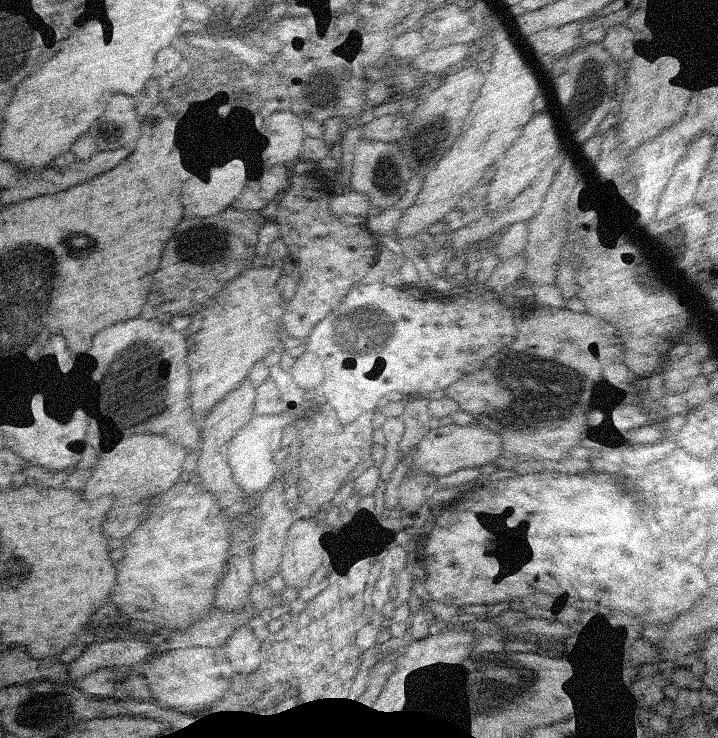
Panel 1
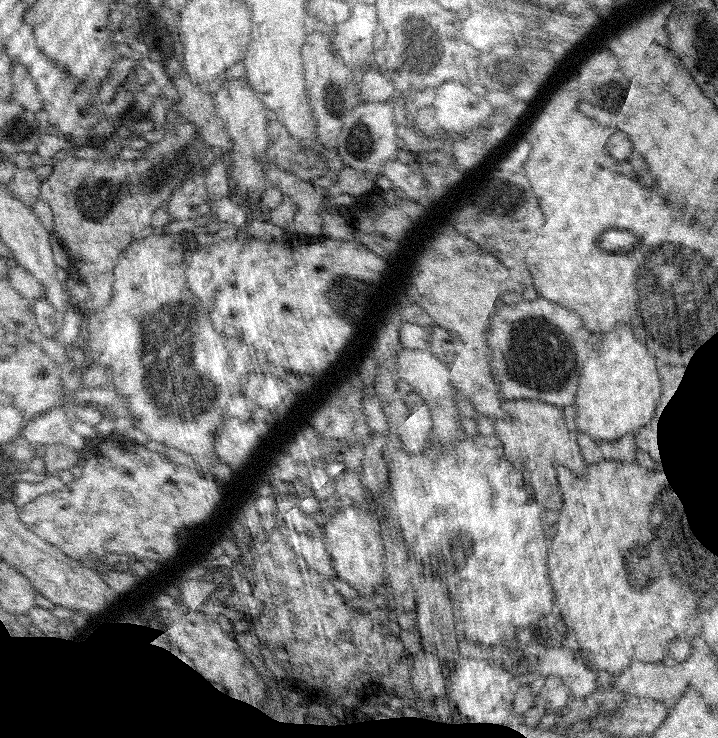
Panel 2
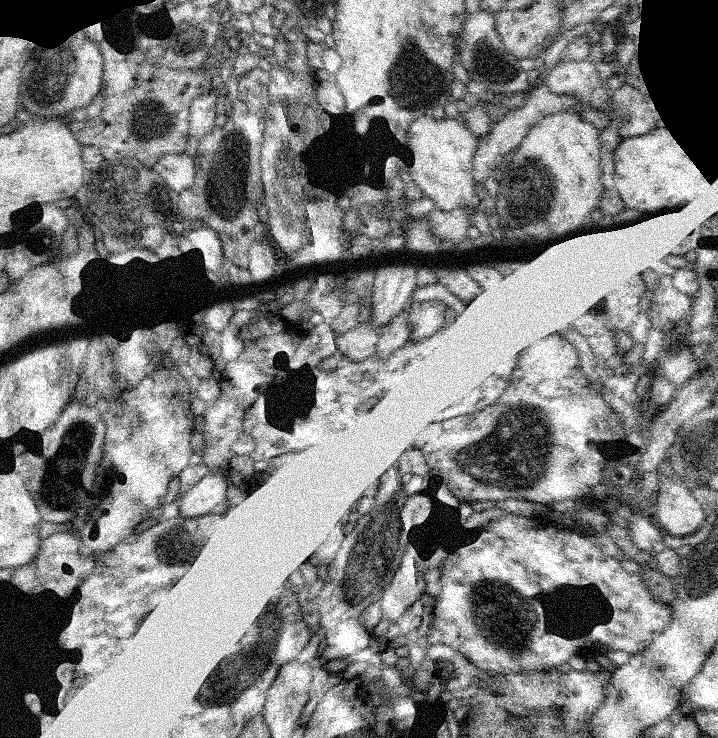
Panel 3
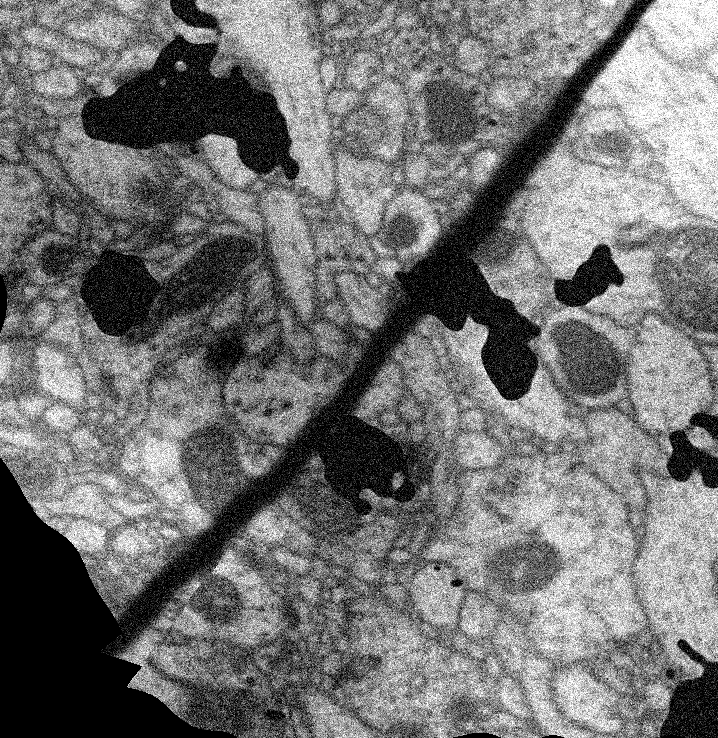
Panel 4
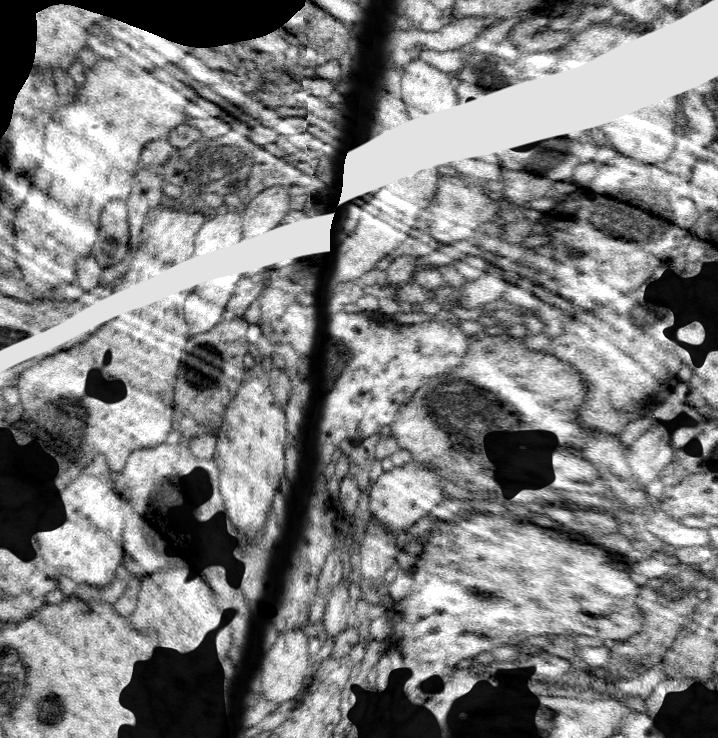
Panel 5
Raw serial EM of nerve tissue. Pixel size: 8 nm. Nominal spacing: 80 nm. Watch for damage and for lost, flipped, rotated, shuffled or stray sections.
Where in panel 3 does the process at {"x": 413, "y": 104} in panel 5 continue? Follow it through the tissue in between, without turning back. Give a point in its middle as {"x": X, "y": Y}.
{"x": 439, "y": 160}

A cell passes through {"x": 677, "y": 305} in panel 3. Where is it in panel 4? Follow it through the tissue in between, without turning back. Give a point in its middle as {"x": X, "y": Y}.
{"x": 66, "y": 328}

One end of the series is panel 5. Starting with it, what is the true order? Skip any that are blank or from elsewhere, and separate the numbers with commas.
5, 1, 2, 4, 3

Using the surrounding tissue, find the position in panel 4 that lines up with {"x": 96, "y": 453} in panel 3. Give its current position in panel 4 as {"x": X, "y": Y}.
{"x": 554, "y": 352}

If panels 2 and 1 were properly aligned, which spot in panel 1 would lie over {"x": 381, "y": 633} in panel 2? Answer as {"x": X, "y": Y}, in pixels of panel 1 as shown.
{"x": 284, "y": 638}

